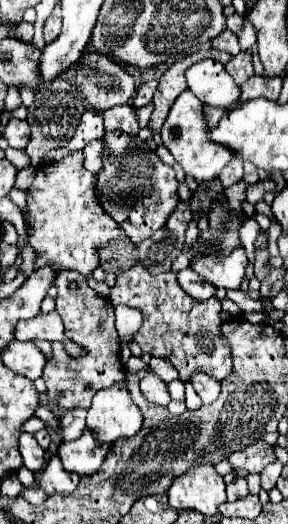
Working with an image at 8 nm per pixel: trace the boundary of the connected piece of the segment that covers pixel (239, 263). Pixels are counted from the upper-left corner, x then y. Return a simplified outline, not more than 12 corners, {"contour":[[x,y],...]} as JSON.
{"contour":[[197,255],[191,269],[221,289],[239,289],[247,255]]}

